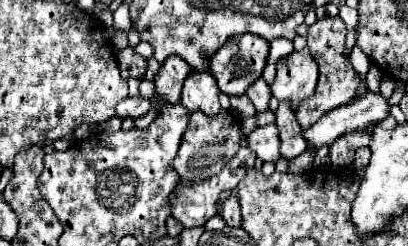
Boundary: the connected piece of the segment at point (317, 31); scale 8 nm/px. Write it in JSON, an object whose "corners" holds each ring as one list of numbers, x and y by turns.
{"corners":[[338,16,320,18,320,20,316,20,316,24,312,24,308,28,306,44,312,52,312,58,316,60,316,64,320,68,320,78,318,78,318,86,316,86,312,98,306,98,306,102,300,102,300,106,294,112,298,124,304,130,314,126,326,112,340,108,342,104,348,104,354,98,354,90,360,84,360,76,352,68,350,60,344,56,344,42,346,42,346,26]]}

